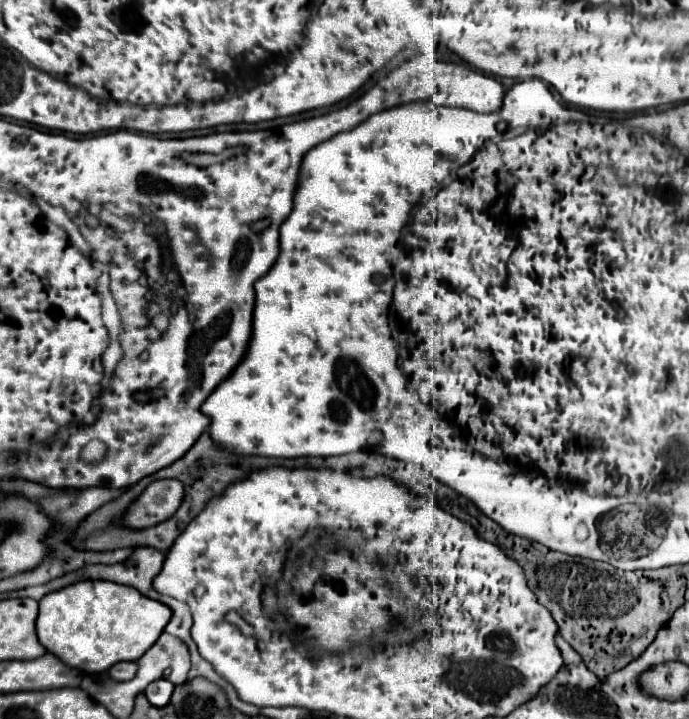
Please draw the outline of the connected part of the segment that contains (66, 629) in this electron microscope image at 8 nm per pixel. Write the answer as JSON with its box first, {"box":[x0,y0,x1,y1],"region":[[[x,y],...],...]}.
{"box":[37,581,171,673],"region":[[[81,581],[49,593],[39,601],[37,637],[39,643],[65,665],[85,673],[101,673],[119,661],[137,661],[155,645],[171,609],[127,585],[107,581]]]}

